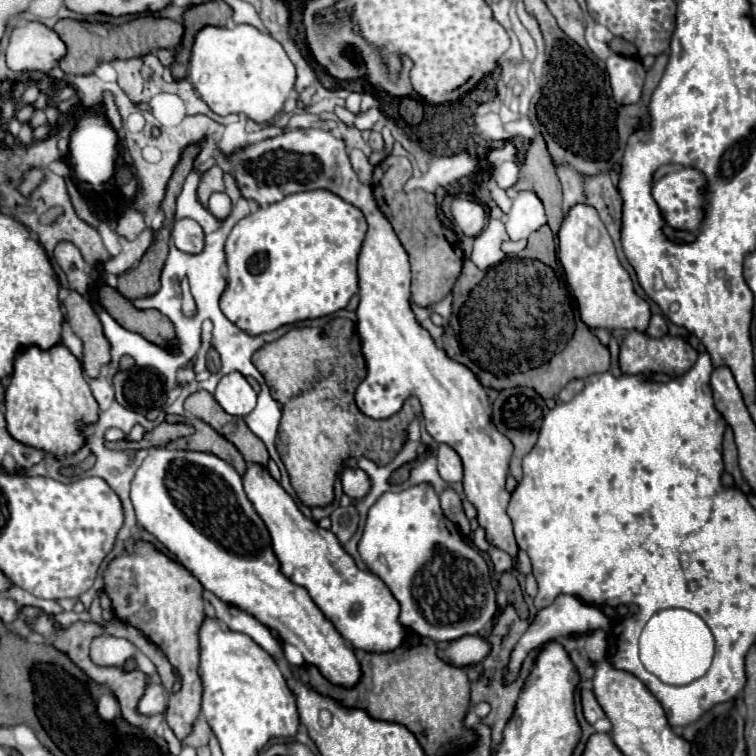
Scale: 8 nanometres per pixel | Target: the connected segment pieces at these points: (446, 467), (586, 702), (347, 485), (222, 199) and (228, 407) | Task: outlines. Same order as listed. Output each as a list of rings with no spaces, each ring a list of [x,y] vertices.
[[[447,444],[439,446],[439,456],[437,456],[437,464],[439,464],[439,474],[445,482],[453,484],[459,482],[463,478],[463,466],[461,466],[461,458],[457,456],[457,452],[453,448],[449,448]]]
[[[585,688],[581,692],[581,702],[583,702],[583,714],[585,714],[585,718],[587,718],[589,724],[595,724],[599,718],[605,716],[603,708],[599,706],[599,702],[597,702],[597,698],[595,698],[595,694],[591,690]]]
[[[345,468],[341,472],[341,484],[343,484],[343,492],[349,498],[363,498],[371,488],[369,476],[361,468]]]
[[[215,192],[215,194],[211,194],[207,208],[209,208],[209,212],[211,212],[213,216],[225,220],[225,218],[229,216],[229,212],[231,212],[231,200],[229,200],[229,196],[223,194],[223,192]]]
[[[241,372],[225,374],[219,380],[213,396],[219,402],[219,406],[233,416],[247,416],[247,412],[251,412],[251,408],[255,408],[257,402],[255,390]]]

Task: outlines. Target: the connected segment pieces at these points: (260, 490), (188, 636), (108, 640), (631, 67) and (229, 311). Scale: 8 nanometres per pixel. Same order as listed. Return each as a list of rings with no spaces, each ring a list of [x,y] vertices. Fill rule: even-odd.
[[[247,464],[245,474],[243,474],[243,486],[247,492],[247,498],[251,500],[251,504],[255,506],[257,514],[263,518],[271,540],[273,540],[273,550],[281,562],[281,572],[297,586],[303,586],[311,600],[317,604],[317,608],[323,612],[323,616],[335,626],[335,630],[347,640],[351,642],[353,648],[363,650],[363,652],[391,652],[391,648],[397,648],[403,642],[405,636],[405,628],[399,624],[399,602],[393,598],[391,590],[383,584],[383,580],[379,580],[379,576],[375,576],[369,570],[359,570],[353,562],[353,558],[343,550],[343,546],[339,544],[337,536],[330,530],[321,528],[317,522],[307,520],[301,510],[297,508],[297,504],[293,502],[293,498],[281,488],[281,484],[269,474],[269,470],[261,464]]]
[[[137,540],[133,552],[113,558],[103,574],[103,592],[111,598],[111,608],[115,616],[141,630],[151,642],[169,658],[177,674],[181,676],[181,690],[169,696],[167,722],[179,740],[191,732],[195,718],[199,716],[199,700],[203,688],[199,684],[199,648],[197,632],[203,622],[203,586],[185,566],[171,560],[169,556],[157,552],[151,544]]]
[[[101,634],[101,636],[95,636],[91,642],[91,660],[101,668],[121,668],[129,658],[133,658],[139,670],[143,670],[149,678],[157,674],[153,662],[143,652],[139,652],[131,644],[131,640]]]
[[[611,54],[606,61],[606,72],[611,78],[611,88],[615,100],[621,104],[637,102],[641,96],[641,86],[645,80],[645,68],[641,60]]]
[[[329,190],[297,192],[297,194],[285,196],[281,202],[275,202],[275,204],[269,204],[269,206],[261,206],[257,212],[253,212],[249,216],[245,216],[243,220],[239,220],[235,224],[235,228],[231,230],[227,242],[225,242],[229,286],[227,286],[227,292],[223,292],[223,304],[221,304],[223,314],[233,324],[237,324],[239,328],[243,328],[245,332],[263,334],[263,332],[273,332],[273,330],[277,330],[279,326],[285,326],[285,324],[293,324],[293,322],[309,320],[309,318],[321,318],[321,316],[327,316],[327,314],[333,314],[333,312],[345,308],[347,302],[349,302],[349,298],[353,294],[357,294],[357,290],[359,290],[359,286],[357,286],[357,256],[359,256],[359,250],[361,250],[365,232],[367,232],[367,222],[365,222],[363,212],[359,208],[355,208],[353,204],[345,202],[343,198],[339,198],[337,194],[329,192]]]

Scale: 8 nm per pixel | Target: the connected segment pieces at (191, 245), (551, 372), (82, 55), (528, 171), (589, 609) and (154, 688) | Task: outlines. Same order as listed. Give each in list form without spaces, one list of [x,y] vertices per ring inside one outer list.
[[[179,220],[173,226],[173,244],[183,252],[201,252],[203,250],[203,230],[195,220]]]
[[[579,326],[577,332],[575,332],[575,336],[573,336],[573,338],[569,340],[569,344],[565,346],[565,350],[559,352],[557,356],[553,356],[553,358],[549,360],[549,364],[545,364],[543,368],[537,370],[537,374],[533,376],[533,388],[535,388],[535,392],[539,392],[545,400],[549,400],[549,398],[555,398],[555,396],[559,394],[559,390],[561,390],[567,382],[571,382],[571,380],[575,380],[575,378],[585,380],[587,376],[597,374],[597,372],[607,372],[609,366],[611,366],[609,348],[603,346],[603,344],[599,342],[599,338],[597,338],[587,326]]]
[[[151,14],[139,16],[125,24],[79,22],[79,20],[63,18],[53,26],[53,30],[67,46],[67,54],[59,60],[59,68],[63,72],[73,72],[73,74],[91,74],[93,68],[101,62],[111,62],[117,58],[135,58],[157,48],[177,50],[183,36],[181,22],[175,22],[169,18],[155,18]]]
[[[541,132],[535,134],[531,146],[525,154],[523,166],[519,170],[519,180],[513,186],[515,190],[533,190],[545,206],[547,224],[553,234],[559,232],[559,224],[563,220],[563,206],[561,206],[561,184],[555,174],[553,158],[549,156],[547,144]]]
[[[559,596],[551,606],[547,606],[547,608],[543,608],[543,610],[537,612],[537,616],[531,622],[529,630],[515,644],[515,648],[511,652],[511,658],[509,658],[509,664],[507,664],[505,672],[503,672],[503,684],[505,686],[513,684],[519,678],[519,670],[521,670],[521,664],[527,658],[527,654],[531,650],[543,646],[545,642],[555,640],[555,638],[561,638],[561,636],[569,636],[569,634],[585,634],[585,632],[593,632],[593,630],[609,630],[609,626],[611,626],[609,624],[609,618],[597,606],[583,604],[575,596]]]
[[[151,682],[143,700],[139,702],[139,710],[143,714],[159,714],[167,708],[167,690],[159,682]]]

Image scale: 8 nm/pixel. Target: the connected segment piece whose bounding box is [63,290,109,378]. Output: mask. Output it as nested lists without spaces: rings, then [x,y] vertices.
[[[73,290],[63,300],[63,308],[69,326],[83,340],[83,358],[81,358],[83,372],[85,376],[95,378],[101,372],[103,364],[107,364],[107,356],[109,356],[107,340],[103,340],[99,318],[95,316],[87,298],[79,296]]]

